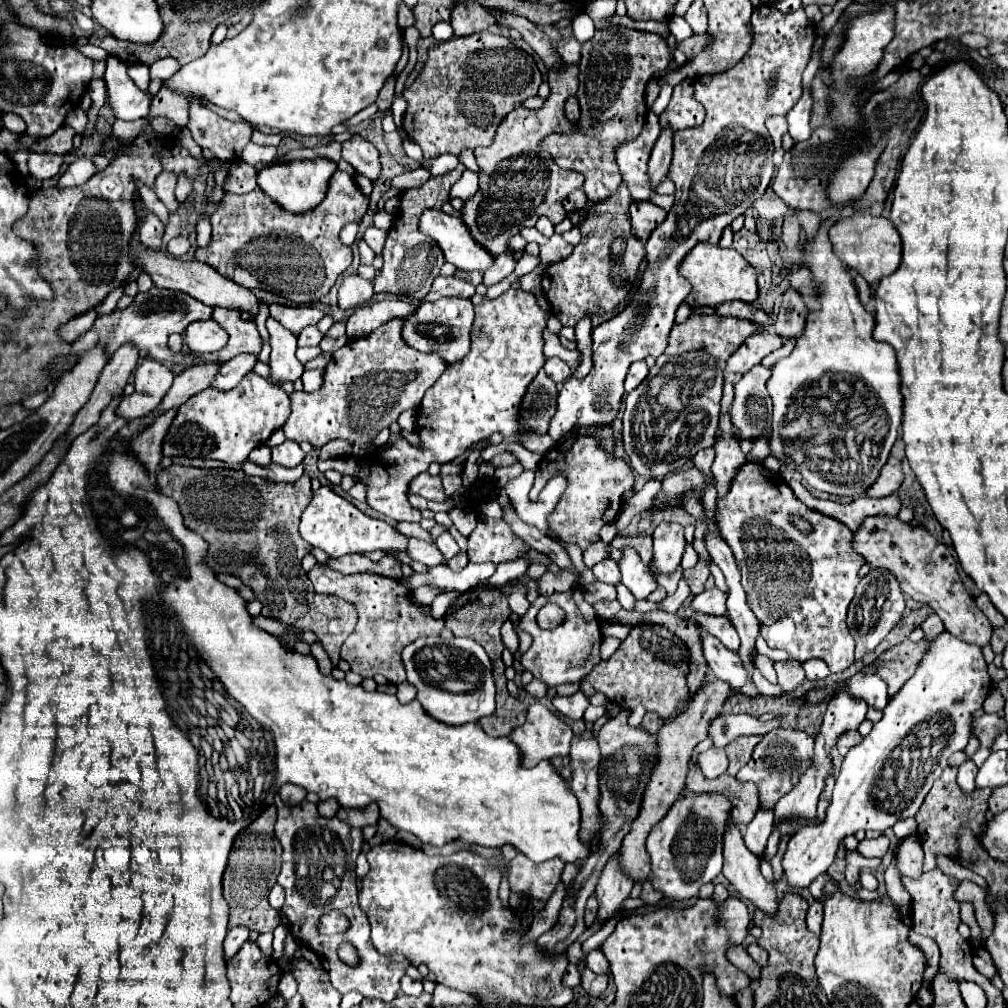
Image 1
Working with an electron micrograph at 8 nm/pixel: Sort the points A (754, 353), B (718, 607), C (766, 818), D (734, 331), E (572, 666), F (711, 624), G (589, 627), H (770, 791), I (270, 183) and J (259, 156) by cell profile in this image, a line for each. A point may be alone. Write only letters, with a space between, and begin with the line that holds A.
A
B
C
D
E G
F
H
I
J

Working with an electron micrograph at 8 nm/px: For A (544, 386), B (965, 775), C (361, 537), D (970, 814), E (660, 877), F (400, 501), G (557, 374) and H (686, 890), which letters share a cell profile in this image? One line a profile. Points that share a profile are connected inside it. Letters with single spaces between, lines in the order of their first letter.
A
B
C
D
E H
F
G

